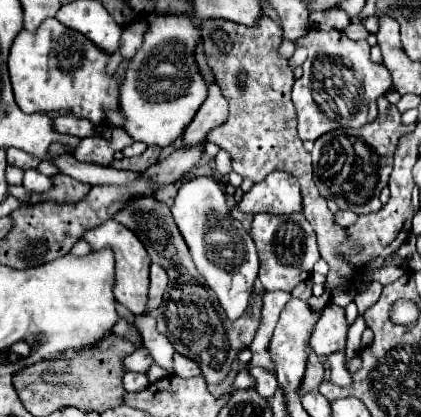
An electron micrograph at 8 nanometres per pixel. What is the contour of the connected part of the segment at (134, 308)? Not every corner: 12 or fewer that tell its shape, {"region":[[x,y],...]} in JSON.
{"region":[[115,219],[83,237],[115,251],[115,299],[147,315],[151,257]]}

